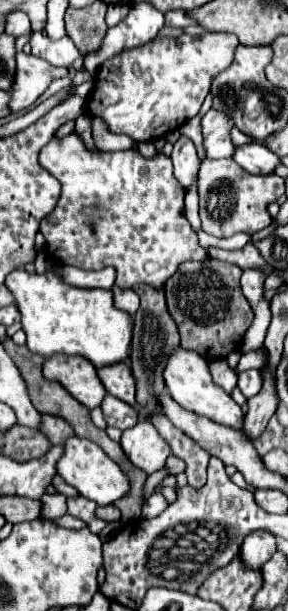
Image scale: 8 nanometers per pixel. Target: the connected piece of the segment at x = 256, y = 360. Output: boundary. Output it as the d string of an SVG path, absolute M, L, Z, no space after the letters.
M259 348L259 350L251 350L247 354L241 356L241 362L237 366L237 372L241 370L249 370L249 368L263 368L269 360L269 350L267 348Z

